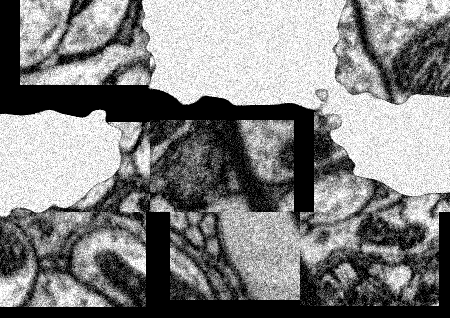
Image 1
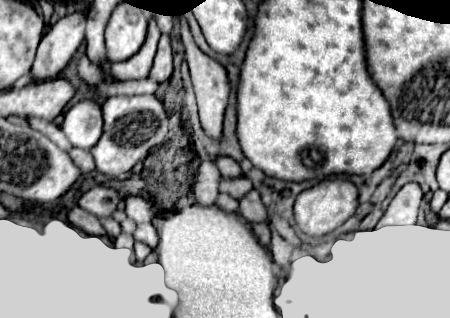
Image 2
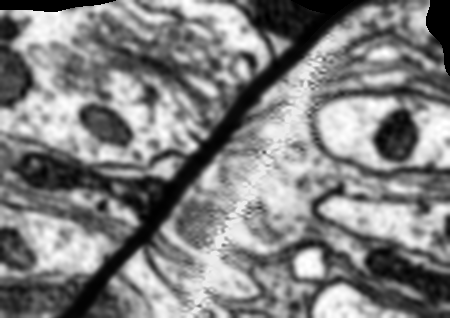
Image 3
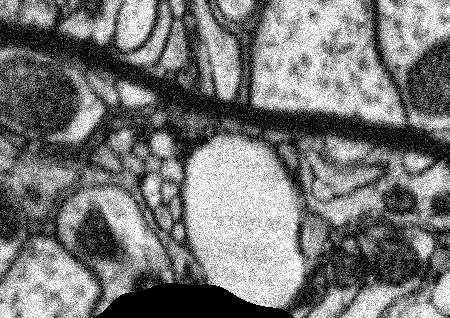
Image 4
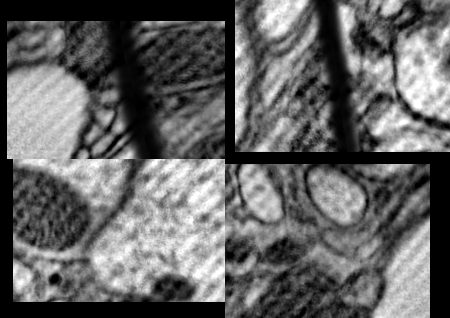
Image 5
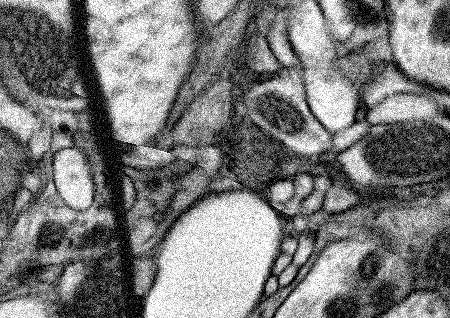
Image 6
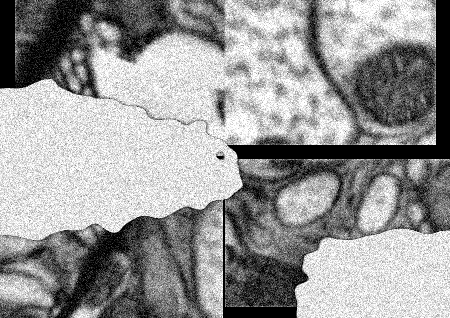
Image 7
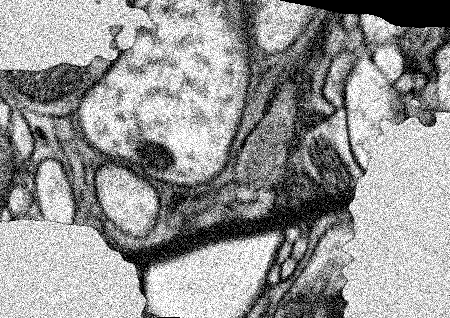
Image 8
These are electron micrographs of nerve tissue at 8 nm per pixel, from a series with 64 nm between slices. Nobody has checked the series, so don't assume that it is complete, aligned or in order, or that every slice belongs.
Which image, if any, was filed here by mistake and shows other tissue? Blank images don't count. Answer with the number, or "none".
3

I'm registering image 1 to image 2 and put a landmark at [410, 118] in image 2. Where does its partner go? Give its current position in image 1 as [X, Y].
[401, 91]

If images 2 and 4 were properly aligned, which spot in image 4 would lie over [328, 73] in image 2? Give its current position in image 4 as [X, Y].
[345, 50]

